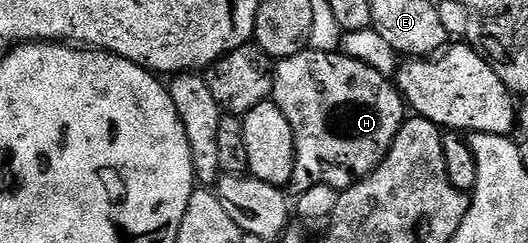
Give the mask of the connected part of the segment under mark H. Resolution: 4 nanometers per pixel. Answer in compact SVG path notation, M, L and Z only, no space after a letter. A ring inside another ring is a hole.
M308 48L299 55L291 55L291 59L276 62L271 100L281 108L283 115L287 115L287 123L291 123L295 143L291 182L294 194L316 185L330 185L340 191L362 181L368 173L375 171L375 167L379 167L379 163L383 163L407 116L405 98L397 92L396 84L390 78L375 71L375 67L359 59L351 59L340 51L321 52Z

